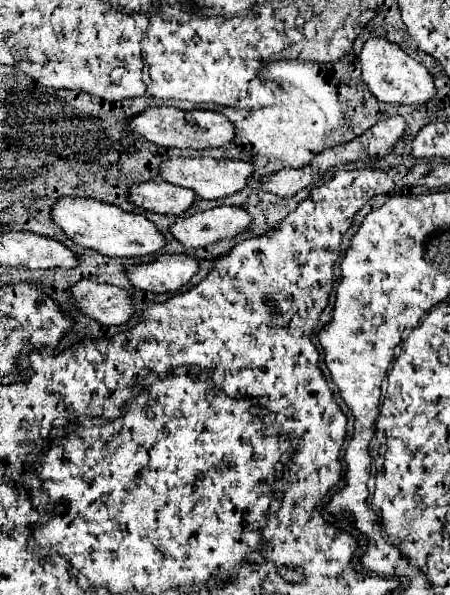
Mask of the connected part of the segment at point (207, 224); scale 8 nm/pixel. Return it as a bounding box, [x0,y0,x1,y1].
[170,206,250,248]

